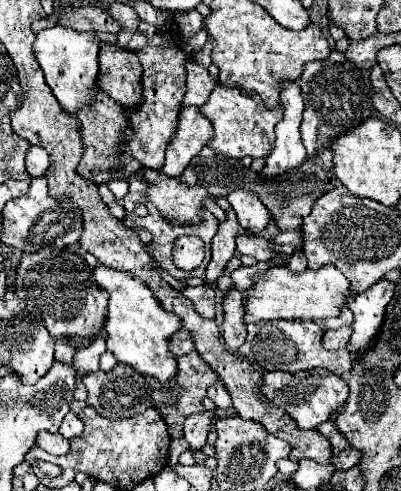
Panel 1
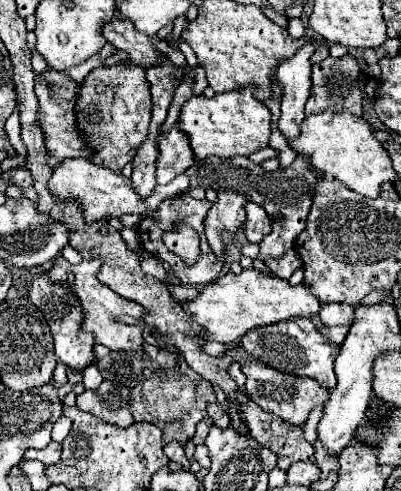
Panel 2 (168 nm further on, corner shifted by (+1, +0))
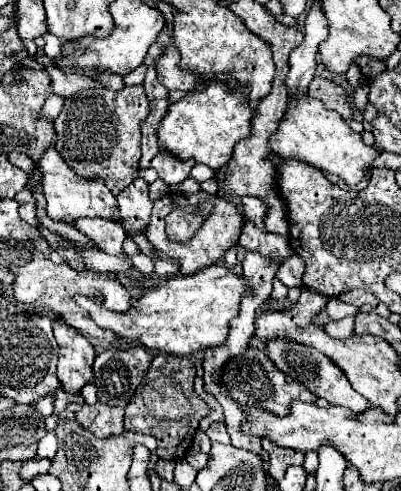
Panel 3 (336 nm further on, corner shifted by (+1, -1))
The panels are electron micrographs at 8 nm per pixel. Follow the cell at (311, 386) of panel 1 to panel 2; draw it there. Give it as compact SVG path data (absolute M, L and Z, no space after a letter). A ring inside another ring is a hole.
M251 360L243 364L243 374L247 376L247 384L245 390L249 394L249 398L259 404L265 412L277 414L279 418L283 418L285 422L293 424L293 426L301 426L305 424L309 412L315 406L321 406L329 400L329 392L325 388L321 388L313 378L299 378L299 376L289 376L283 374L279 370L273 370L271 366Z

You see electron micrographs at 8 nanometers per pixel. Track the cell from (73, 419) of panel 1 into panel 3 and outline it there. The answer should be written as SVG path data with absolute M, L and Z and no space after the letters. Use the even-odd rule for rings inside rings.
M47 431L47 435L39 441L39 449L37 449L37 457L53 457L57 451L57 435L55 431Z

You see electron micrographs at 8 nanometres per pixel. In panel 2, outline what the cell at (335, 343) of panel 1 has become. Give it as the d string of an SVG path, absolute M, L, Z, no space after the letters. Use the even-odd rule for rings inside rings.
M321 326L319 330L321 330L321 334L323 334L325 338L329 338L331 342L343 344L343 340L345 340L345 336L347 336L347 332L349 332L349 326L333 326L333 328Z

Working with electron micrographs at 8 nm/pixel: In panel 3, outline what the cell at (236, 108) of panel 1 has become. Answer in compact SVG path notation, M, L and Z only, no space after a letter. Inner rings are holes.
M209 81L203 91L193 91L187 93L181 101L169 105L169 111L165 119L159 125L159 147L167 149L169 153L177 155L179 159L187 161L193 159L195 163L205 163L211 169L219 169L229 163L233 155L233 147L249 137L251 133L251 123L253 123L253 107L249 105L249 87L239 85L239 83L227 83L227 81Z

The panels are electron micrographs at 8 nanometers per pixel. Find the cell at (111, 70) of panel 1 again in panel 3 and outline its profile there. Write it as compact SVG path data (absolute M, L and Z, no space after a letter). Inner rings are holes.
M141 85L123 87L121 91L99 87L89 97L69 97L65 99L61 115L55 119L55 131L57 131L55 149L79 177L91 177L91 179L101 177L111 189L111 193L119 195L137 177L139 157L141 157L141 125L147 119L147 115L149 115L149 99Z

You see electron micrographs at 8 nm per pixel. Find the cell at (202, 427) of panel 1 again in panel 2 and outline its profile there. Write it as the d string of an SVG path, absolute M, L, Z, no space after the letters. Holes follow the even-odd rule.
M171 442L171 444L167 444L167 446L163 448L163 452L165 452L165 456L167 456L171 462L177 462L183 470L189 468L189 460L185 458L185 454L183 454L183 446L181 446L181 444Z

